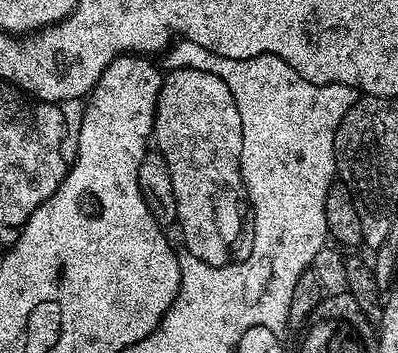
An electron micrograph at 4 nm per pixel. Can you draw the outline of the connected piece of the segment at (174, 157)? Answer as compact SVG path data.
M175 68L164 73L161 81L161 89L157 95L157 109L153 115L153 135L156 151L167 162L169 173L171 174L171 186L175 190L175 202L177 203L177 223L176 227L181 228L181 236L185 239L188 255L199 258L216 268L223 268L230 263L229 251L237 244L237 239L241 236L241 202L243 206L243 193L245 184L241 181L241 151L243 150L243 130L241 129L241 119L239 110L227 90L227 86L213 72L204 72L194 68Z

